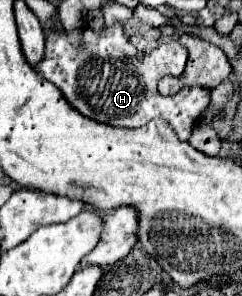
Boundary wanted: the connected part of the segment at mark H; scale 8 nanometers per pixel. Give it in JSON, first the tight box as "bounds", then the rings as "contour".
{"bounds":[35,22,209,140],"contour":[[[83,22],[83,28],[77,26],[73,30],[65,30],[61,24],[47,26],[45,54],[35,68],[37,72],[41,72],[45,80],[53,82],[61,90],[65,100],[85,118],[91,118],[95,122],[109,124],[109,126],[119,126],[119,128],[141,128],[153,118],[163,118],[171,124],[173,130],[177,130],[181,140],[187,140],[197,120],[209,106],[209,90],[203,86],[183,86],[175,96],[161,96],[157,92],[159,78],[165,74],[181,76],[185,70],[185,62],[187,62],[187,48],[181,46],[177,40],[169,44],[161,44],[149,52],[141,52],[127,40],[123,24],[113,24],[113,26],[103,24],[101,32],[95,32],[87,26],[87,22]]]}

